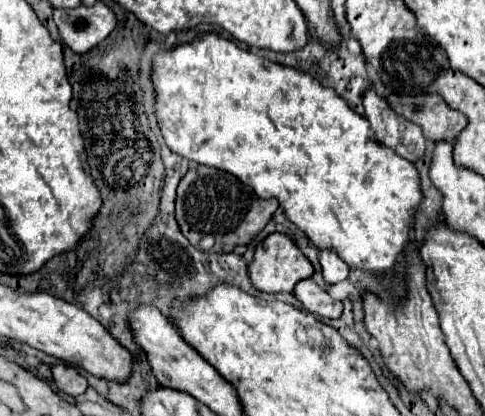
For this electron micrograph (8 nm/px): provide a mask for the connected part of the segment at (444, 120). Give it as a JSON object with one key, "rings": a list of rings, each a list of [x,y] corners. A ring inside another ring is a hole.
{"rings":[[[392,95],[388,103],[398,115],[420,125],[428,141],[454,141],[466,125],[466,117],[450,109],[438,95],[404,97],[404,101],[400,101],[400,95]]]}

